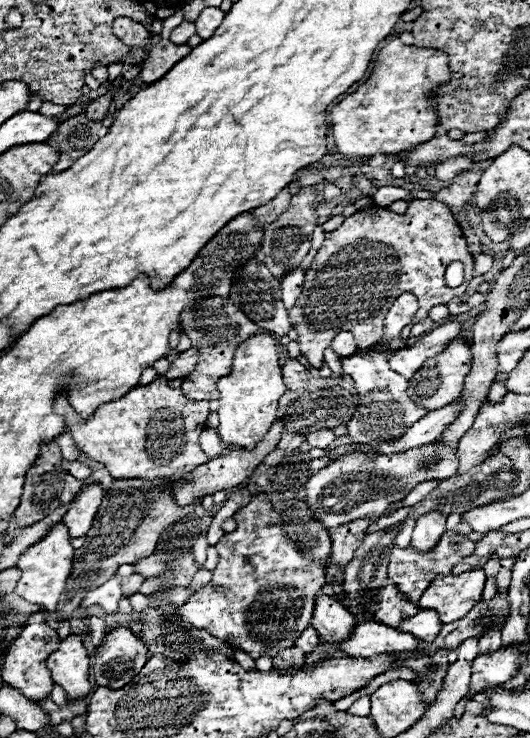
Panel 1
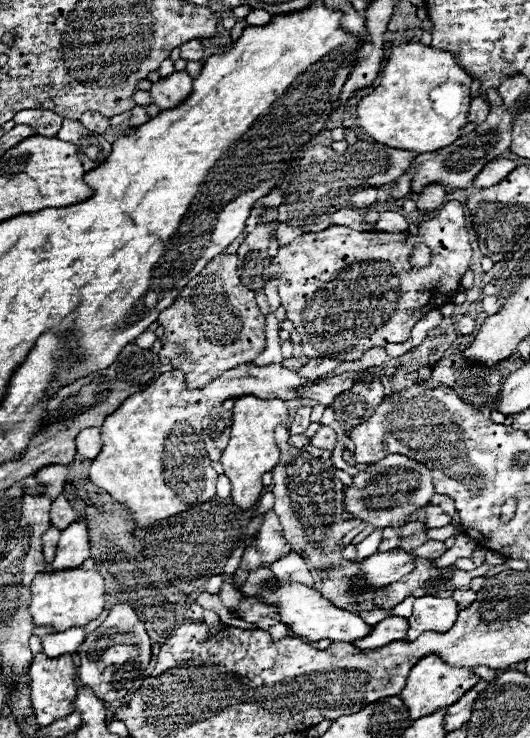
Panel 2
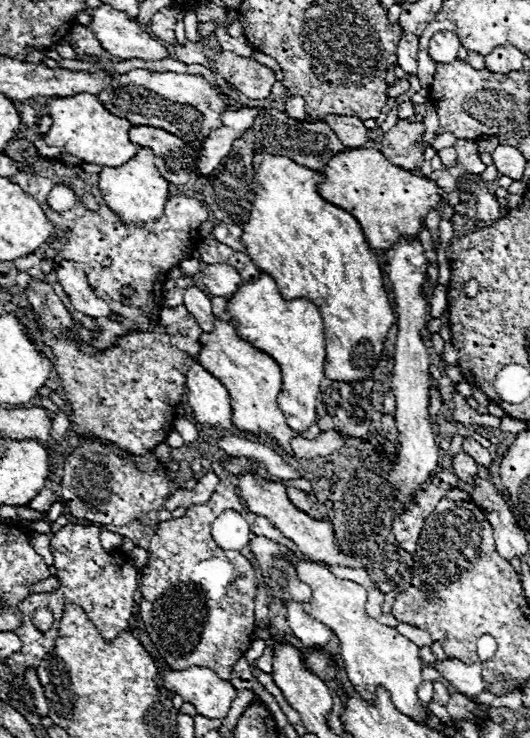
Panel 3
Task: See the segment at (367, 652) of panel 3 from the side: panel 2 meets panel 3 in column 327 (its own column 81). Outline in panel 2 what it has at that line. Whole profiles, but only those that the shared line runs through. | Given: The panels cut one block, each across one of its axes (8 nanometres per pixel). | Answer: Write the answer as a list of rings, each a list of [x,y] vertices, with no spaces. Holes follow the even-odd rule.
[[[60,570],[40,572],[32,580],[32,604],[30,614],[36,626],[54,626],[56,632],[64,632],[74,626],[86,626],[98,618],[104,610],[104,578],[96,570]]]

